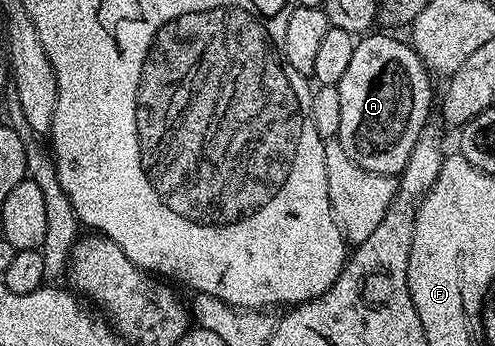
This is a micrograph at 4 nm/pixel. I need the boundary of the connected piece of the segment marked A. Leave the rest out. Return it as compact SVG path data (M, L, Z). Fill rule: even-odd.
M374 33L364 36L356 44L353 60L345 70L345 75L341 75L339 80L341 127L337 139L345 155L349 155L353 163L374 173L398 175L403 172L417 139L429 123L430 117L427 116L431 113L431 81L427 78L427 66L406 40L398 41L397 38L386 37L383 33Z

